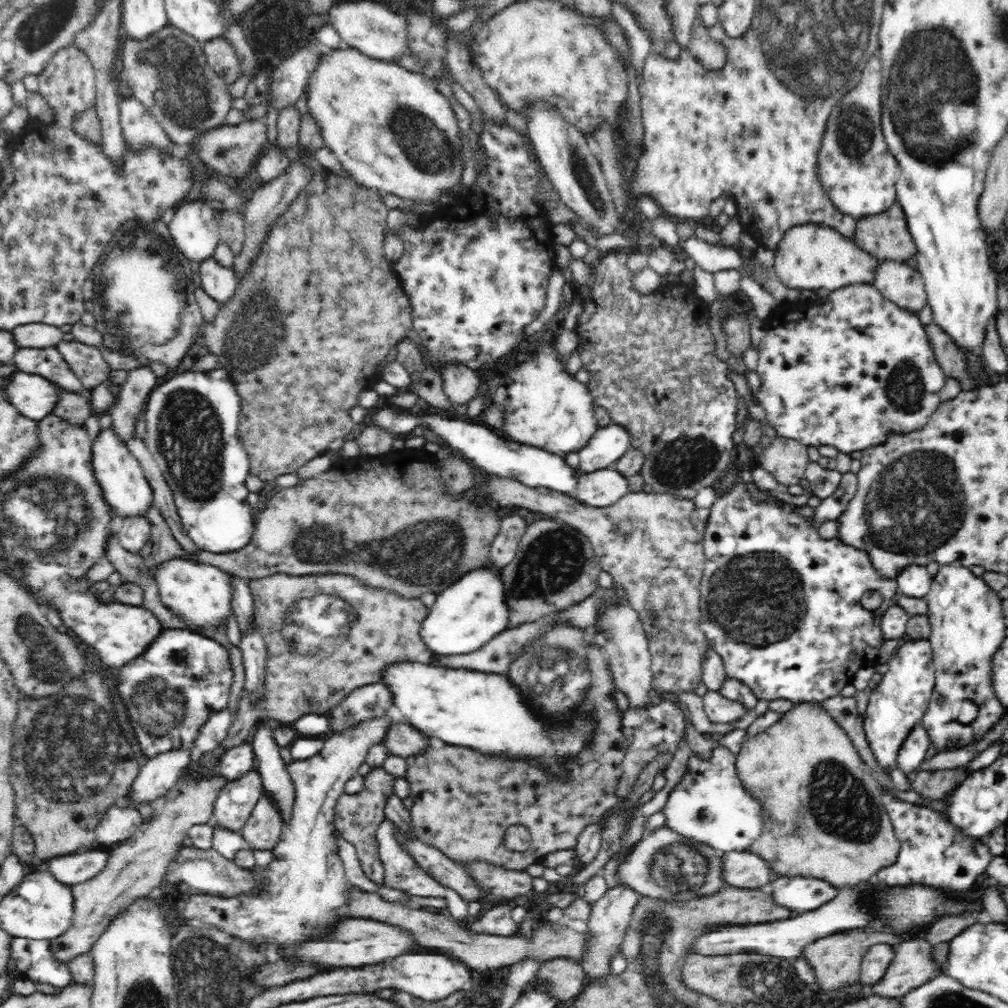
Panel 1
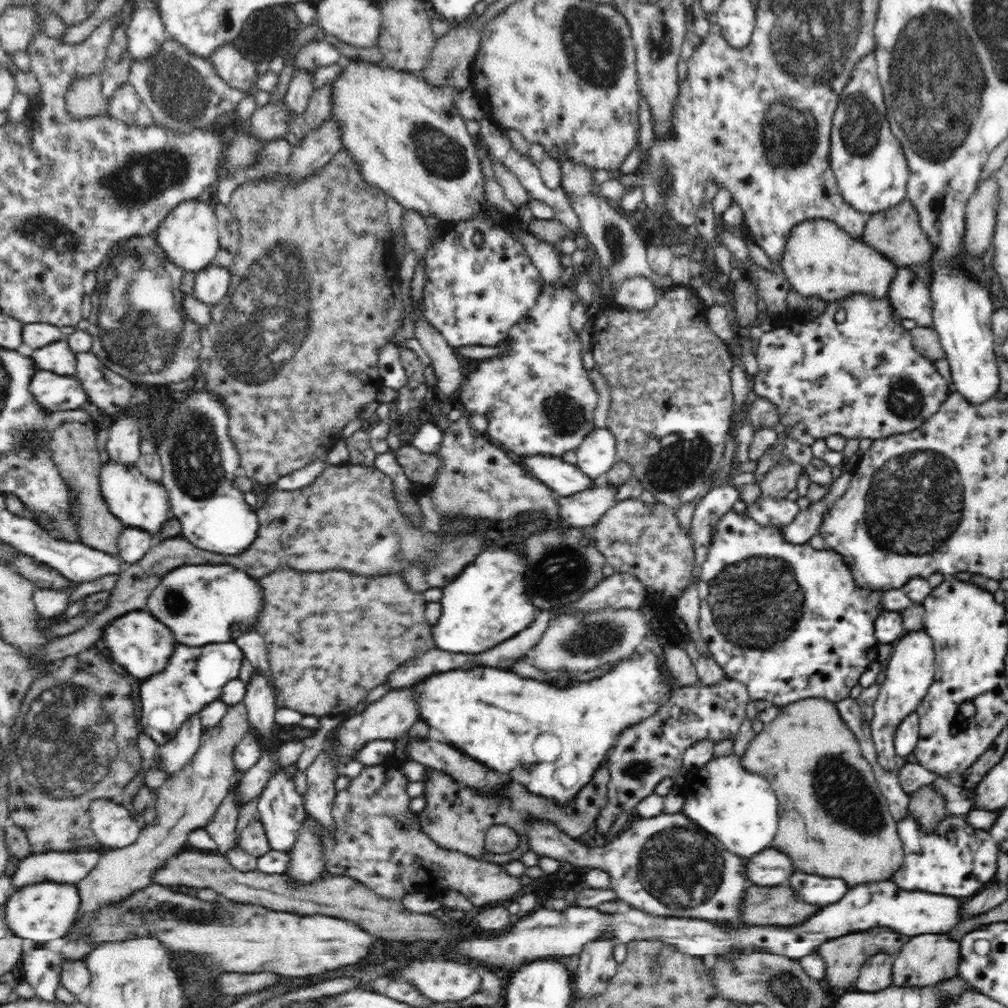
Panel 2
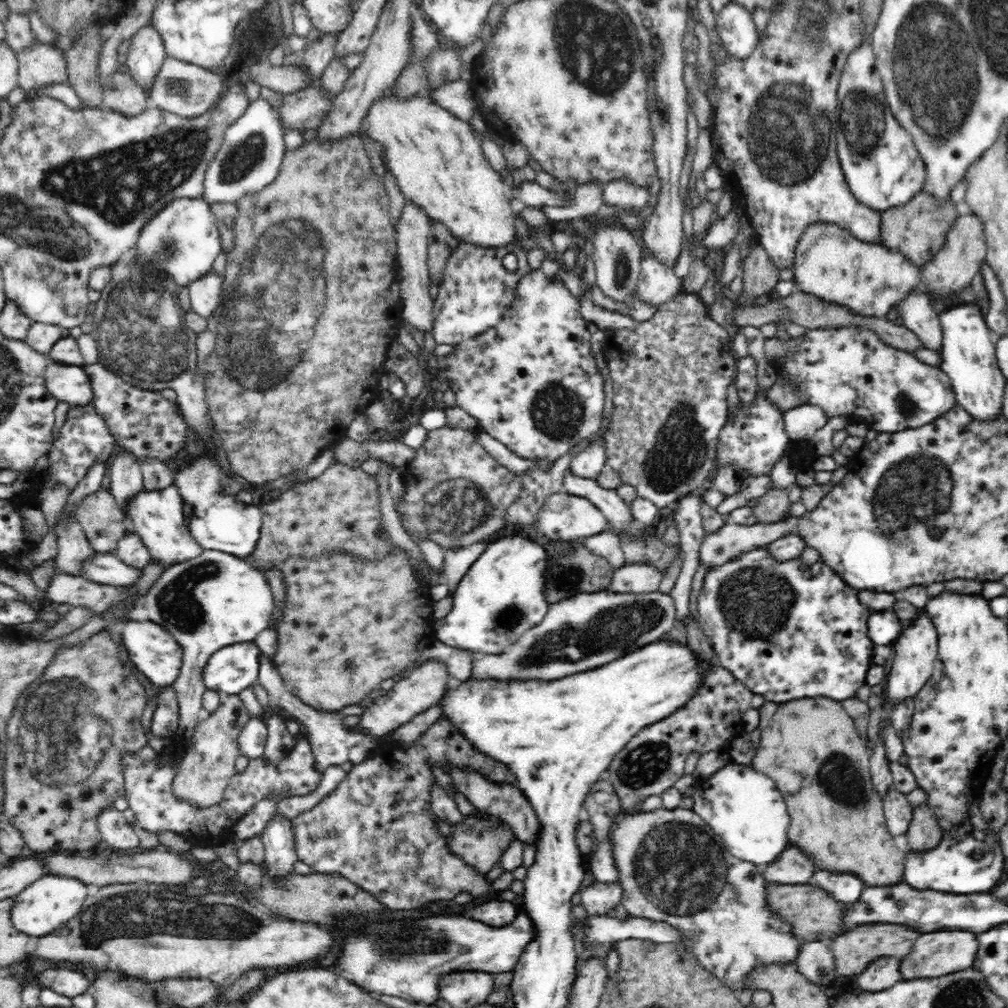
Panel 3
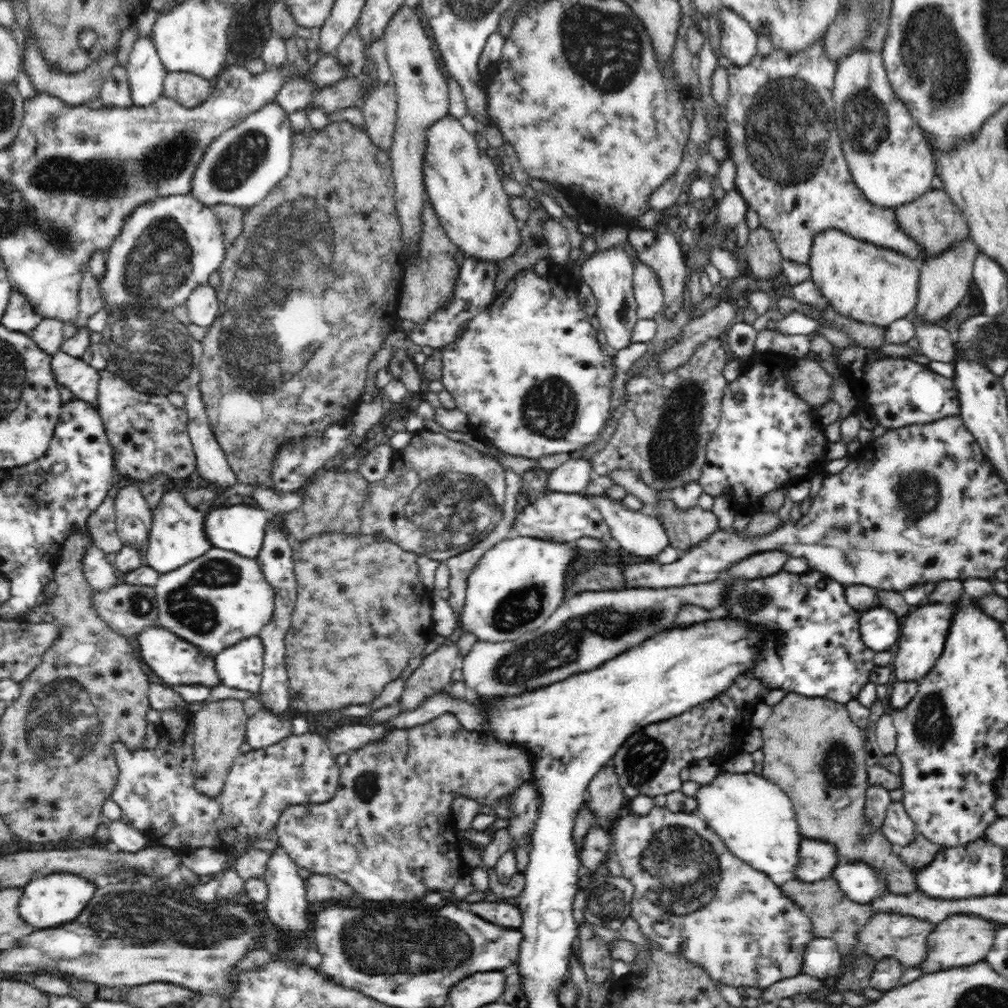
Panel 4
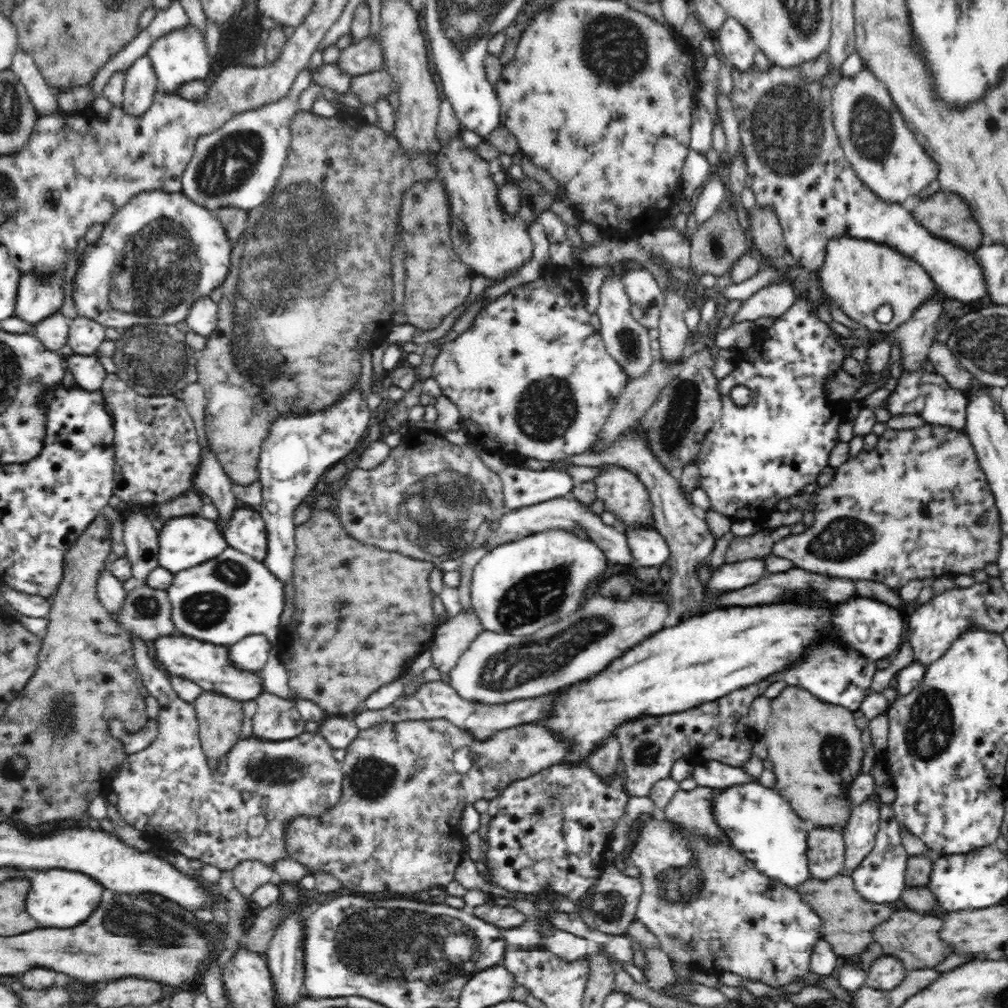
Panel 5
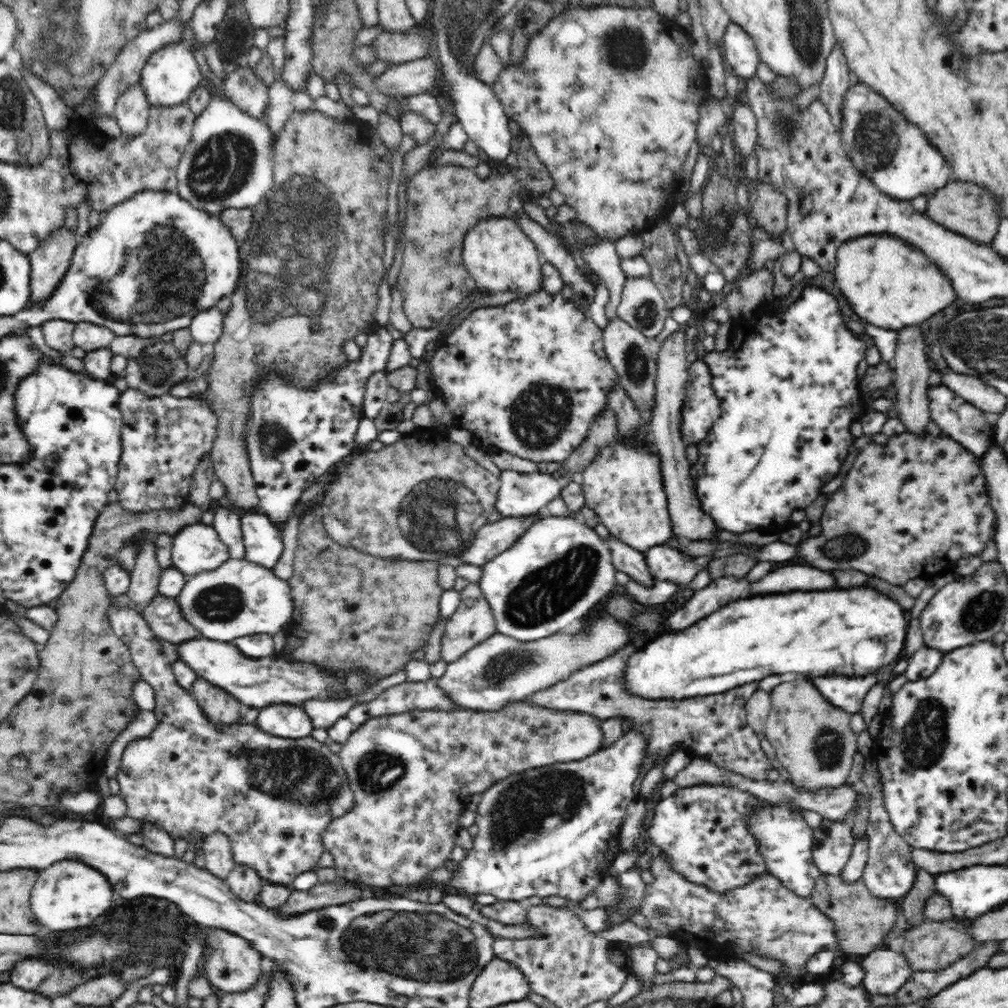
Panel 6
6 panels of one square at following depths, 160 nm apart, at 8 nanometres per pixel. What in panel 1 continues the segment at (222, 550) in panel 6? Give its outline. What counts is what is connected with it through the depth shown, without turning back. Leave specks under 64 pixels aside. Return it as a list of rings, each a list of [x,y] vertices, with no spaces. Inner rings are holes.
[[[112,428],[102,431],[92,443],[92,470],[95,471],[96,482],[103,491],[103,498],[112,507],[116,518],[120,520],[132,516],[147,518],[149,507],[153,506],[153,490],[144,474],[139,460],[124,445]]]

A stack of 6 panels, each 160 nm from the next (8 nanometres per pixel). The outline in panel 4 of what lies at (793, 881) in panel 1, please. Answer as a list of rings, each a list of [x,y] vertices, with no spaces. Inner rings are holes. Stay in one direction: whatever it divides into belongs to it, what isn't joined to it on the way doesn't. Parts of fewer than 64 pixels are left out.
[[[863,861],[841,863],[831,876],[837,880],[843,894],[860,904],[868,904],[872,898],[880,898],[880,894],[888,890],[877,870]]]

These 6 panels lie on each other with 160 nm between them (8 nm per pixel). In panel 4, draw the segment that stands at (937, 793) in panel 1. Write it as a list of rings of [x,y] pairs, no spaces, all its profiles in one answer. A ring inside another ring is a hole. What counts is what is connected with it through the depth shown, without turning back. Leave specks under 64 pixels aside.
[[[916,832],[913,842],[897,849],[897,853],[902,863],[910,867],[912,873],[916,874],[917,871],[928,867],[940,850],[942,849],[935,842]]]

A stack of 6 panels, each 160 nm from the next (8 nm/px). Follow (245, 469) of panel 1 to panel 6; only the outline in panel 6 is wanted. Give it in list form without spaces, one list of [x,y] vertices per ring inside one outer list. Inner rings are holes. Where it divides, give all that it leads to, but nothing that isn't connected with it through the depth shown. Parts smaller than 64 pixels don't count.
[[[247,512],[241,517],[245,558],[273,569],[283,550],[282,529],[268,515]]]

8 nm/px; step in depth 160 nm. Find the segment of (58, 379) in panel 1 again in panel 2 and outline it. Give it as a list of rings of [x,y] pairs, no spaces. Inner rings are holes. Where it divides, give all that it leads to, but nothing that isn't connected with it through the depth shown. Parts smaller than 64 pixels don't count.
[[[63,339],[36,349],[30,359],[38,369],[51,370],[56,374],[75,374],[77,365],[75,354],[68,341]]]

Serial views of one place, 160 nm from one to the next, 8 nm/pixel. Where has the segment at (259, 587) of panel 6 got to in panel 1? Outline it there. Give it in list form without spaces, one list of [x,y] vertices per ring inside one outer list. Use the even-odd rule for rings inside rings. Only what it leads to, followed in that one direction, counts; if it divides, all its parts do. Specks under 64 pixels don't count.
[[[168,559],[161,563],[155,571],[155,579],[158,586],[160,601],[165,608],[171,612],[187,626],[186,630],[194,634],[208,632],[208,630],[220,630],[222,626],[227,626],[228,620],[234,616],[234,583],[231,578],[234,577],[228,572],[224,572],[217,564],[193,563],[188,559]],[[178,748],[149,758],[139,768],[130,788],[133,798],[131,806],[136,809],[140,802],[152,802],[164,796],[181,778],[183,770],[192,764],[196,755],[193,748]]]

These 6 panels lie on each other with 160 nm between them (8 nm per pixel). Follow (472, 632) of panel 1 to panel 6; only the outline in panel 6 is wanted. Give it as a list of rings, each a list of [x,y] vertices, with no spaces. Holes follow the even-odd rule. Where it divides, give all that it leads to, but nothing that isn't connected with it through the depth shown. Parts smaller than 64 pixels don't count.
[[[545,512],[508,550],[489,559],[482,570],[484,574],[479,586],[493,611],[498,633],[520,642],[537,641],[556,633],[565,633],[564,630],[576,630],[576,626],[580,626],[580,618],[586,617],[602,598],[621,591],[614,577],[617,570],[607,541],[602,541],[594,528],[578,521],[573,513],[554,516]]]

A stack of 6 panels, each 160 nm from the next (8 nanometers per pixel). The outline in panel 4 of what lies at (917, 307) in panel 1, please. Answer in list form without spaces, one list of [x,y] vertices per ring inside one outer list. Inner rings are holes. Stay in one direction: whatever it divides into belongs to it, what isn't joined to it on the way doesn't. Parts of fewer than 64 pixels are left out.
[[[915,312],[908,314],[907,318],[913,322],[915,338],[920,344],[919,352],[929,360],[951,363],[956,349],[950,332],[936,323],[920,319]]]

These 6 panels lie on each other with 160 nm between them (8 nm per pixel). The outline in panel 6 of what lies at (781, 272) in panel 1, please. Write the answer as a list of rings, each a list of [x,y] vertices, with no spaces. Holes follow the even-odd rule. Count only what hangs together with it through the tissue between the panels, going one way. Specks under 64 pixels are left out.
[[[886,233],[881,234],[880,237],[870,234],[852,239],[838,248],[837,263],[834,267],[836,286],[848,298],[852,310],[868,323],[892,330],[908,325],[920,325],[921,322],[956,301],[956,294],[952,294],[953,286],[948,286],[948,277],[944,278],[944,274],[940,274],[940,270],[932,266],[932,261],[928,262],[928,257],[924,258],[924,254],[920,254],[921,250],[912,250],[908,242],[900,242],[900,240]]]

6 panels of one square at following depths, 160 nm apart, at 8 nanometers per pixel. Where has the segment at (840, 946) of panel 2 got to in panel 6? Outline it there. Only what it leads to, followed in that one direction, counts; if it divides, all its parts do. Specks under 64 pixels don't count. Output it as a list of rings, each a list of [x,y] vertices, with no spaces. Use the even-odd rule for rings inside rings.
[[[924,920],[919,924],[908,927],[904,931],[906,942],[904,942],[904,954],[910,962],[913,971],[944,970],[948,964],[954,964],[956,960],[964,958],[968,952],[974,950],[972,936],[964,925],[955,921],[932,921]]]

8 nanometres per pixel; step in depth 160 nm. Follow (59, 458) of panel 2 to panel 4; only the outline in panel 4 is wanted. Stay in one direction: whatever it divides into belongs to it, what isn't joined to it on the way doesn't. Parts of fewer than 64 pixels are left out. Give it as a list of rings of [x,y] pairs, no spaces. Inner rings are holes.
[[[104,499],[104,502],[89,514],[86,529],[93,538],[93,544],[106,554],[120,552],[124,546],[117,533],[114,499]]]

